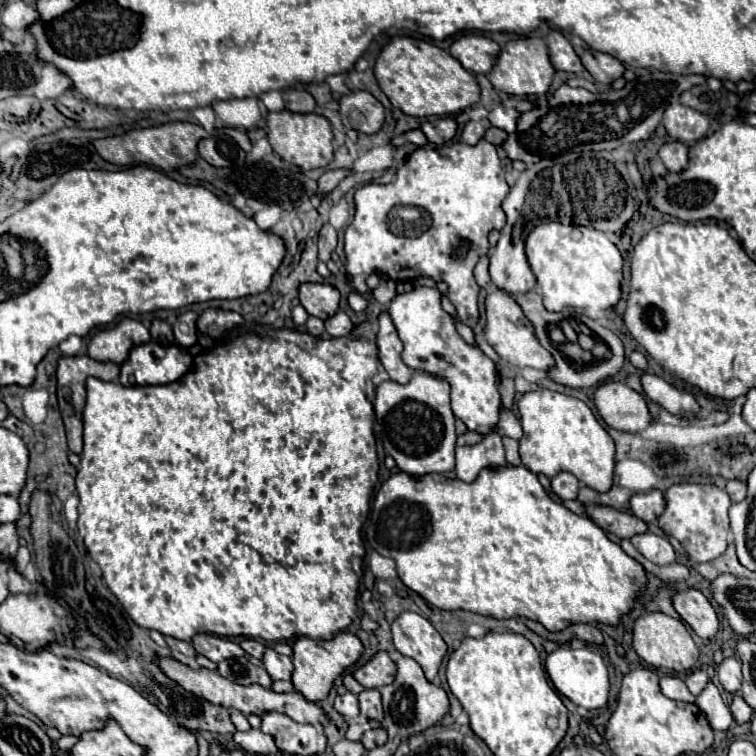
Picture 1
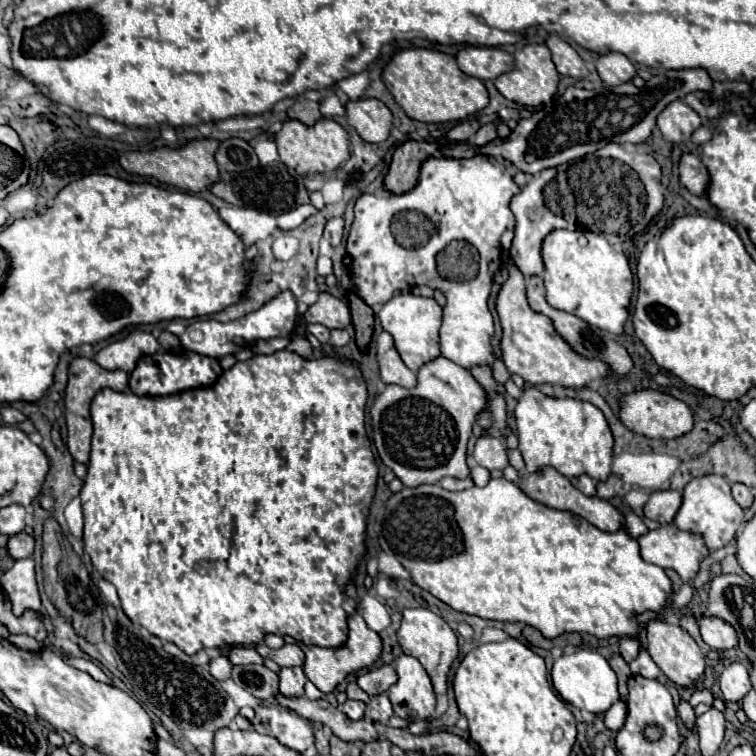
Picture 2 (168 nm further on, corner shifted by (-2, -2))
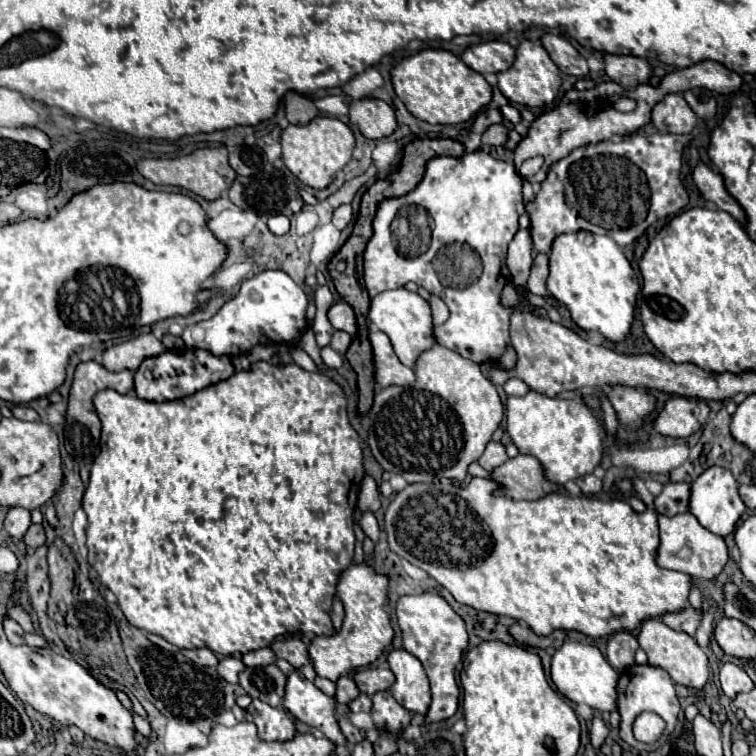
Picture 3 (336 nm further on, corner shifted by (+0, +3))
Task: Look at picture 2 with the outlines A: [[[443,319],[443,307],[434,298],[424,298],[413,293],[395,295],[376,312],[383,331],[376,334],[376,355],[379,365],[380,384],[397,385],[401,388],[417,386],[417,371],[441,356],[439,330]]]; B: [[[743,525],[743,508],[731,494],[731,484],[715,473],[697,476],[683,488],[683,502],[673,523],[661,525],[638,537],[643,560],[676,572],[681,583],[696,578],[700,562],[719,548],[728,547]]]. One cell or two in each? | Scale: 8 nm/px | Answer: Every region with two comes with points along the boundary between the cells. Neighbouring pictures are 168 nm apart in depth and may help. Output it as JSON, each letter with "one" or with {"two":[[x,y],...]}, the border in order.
{"A":{"two":[[383,331],[385,330],[391,335],[393,346],[403,363],[416,373]]},"B":{"two":[[672,523],[681,529],[699,532],[710,551]]}}

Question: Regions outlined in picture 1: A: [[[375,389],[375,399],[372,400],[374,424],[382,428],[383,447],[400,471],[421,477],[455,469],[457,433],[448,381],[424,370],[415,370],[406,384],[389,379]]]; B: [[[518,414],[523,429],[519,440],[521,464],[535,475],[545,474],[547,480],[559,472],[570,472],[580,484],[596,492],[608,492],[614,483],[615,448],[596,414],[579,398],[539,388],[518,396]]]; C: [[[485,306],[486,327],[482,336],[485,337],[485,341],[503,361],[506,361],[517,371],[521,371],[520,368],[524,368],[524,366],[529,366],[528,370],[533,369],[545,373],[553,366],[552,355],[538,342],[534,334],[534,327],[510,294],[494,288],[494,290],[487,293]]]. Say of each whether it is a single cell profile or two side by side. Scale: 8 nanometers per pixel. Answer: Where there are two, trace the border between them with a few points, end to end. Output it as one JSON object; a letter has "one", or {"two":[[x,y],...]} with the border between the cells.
{"A":"one","B":"one","C":"one"}

